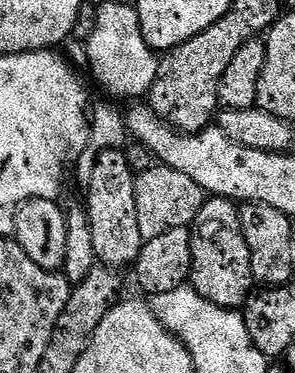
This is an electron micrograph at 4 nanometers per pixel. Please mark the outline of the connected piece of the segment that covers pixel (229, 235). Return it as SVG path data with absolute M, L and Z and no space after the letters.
M204 199L203 208L191 228L190 287L196 288L206 300L217 306L239 310L253 291L254 279L249 246L241 230L239 204L233 200Z

